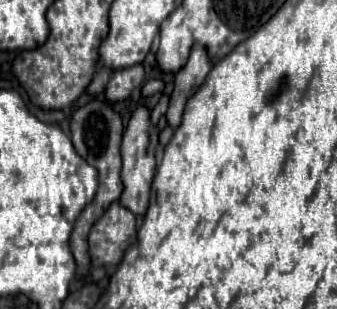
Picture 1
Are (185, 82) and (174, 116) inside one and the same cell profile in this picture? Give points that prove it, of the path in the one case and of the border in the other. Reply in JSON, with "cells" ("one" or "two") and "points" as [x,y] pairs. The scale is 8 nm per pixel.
{"cells":"one","points":[[179,99]]}

